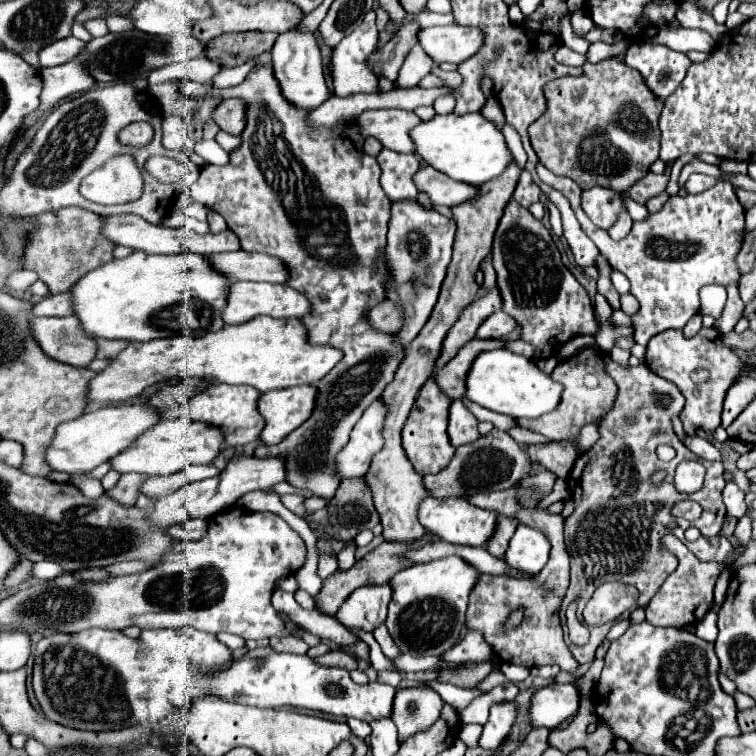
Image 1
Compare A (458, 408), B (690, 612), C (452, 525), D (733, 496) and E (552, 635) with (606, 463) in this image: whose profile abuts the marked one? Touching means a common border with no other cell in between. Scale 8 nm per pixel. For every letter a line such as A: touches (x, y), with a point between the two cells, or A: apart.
A: apart
B: touches (694, 554)
C: apart
D: touches (722, 499)
E: touches (569, 582)

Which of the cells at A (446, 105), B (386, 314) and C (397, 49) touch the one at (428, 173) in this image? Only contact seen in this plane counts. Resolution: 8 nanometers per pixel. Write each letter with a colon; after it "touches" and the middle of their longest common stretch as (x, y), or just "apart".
A: apart
B: apart
C: apart

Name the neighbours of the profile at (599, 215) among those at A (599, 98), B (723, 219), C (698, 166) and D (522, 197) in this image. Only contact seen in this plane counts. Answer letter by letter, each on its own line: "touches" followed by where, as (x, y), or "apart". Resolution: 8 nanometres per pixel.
A: touches (602, 186)
B: touches (587, 215)
C: apart
D: apart

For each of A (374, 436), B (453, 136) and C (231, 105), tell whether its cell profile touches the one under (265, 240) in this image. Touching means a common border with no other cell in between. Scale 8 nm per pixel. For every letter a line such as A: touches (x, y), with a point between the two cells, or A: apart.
A: touches (349, 437)
B: touches (411, 137)
C: touches (244, 110)

